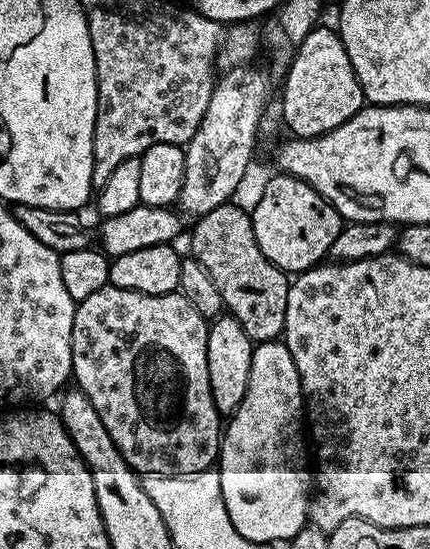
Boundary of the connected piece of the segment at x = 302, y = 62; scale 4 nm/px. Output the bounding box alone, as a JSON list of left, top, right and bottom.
[282,24,364,138]

